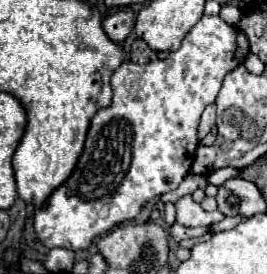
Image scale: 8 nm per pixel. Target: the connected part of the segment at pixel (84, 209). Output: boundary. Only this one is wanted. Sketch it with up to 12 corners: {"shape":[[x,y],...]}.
{"shape":[[203,16],[123,62],[77,168],[35,212],[85,250],[191,170],[197,126],[247,38]]}

